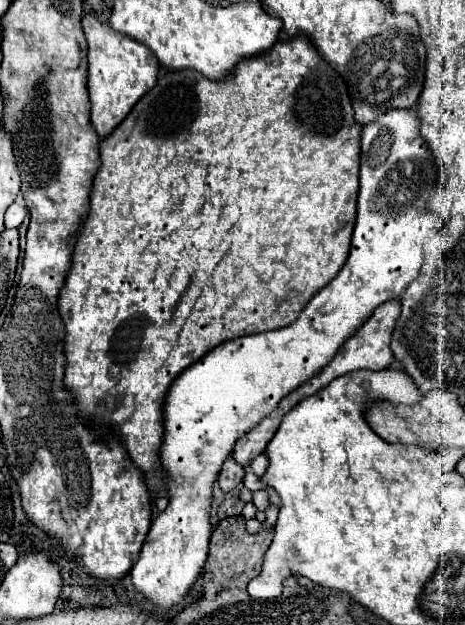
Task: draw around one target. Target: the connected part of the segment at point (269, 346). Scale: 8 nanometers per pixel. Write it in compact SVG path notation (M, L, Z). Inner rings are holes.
M414 109L386 111L378 117L376 123L362 129L362 161L360 161L360 191L358 191L358 215L352 235L350 257L340 273L320 289L308 305L302 309L298 319L284 327L268 333L254 333L242 339L232 339L214 347L210 355L204 355L198 363L190 365L184 375L172 383L166 403L164 403L164 441L160 449L160 461L164 473L168 475L170 505L154 519L140 559L130 571L134 589L148 599L158 609L170 609L178 605L196 579L202 573L202 567L208 559L208 543L212 535L210 525L210 501L212 501L212 483L230 455L238 437L254 429L264 415L270 415L278 403L296 387L320 373L326 363L338 353L342 343L362 327L368 315L388 299L396 299L408 287L408 283L418 277L422 267L422 247L430 235L440 231L440 221L436 215L426 211L426 203L432 197L434 185L438 183L438 167L432 161L432 155L418 133L418 115ZM388 183L396 183L396 195L388 193Z

